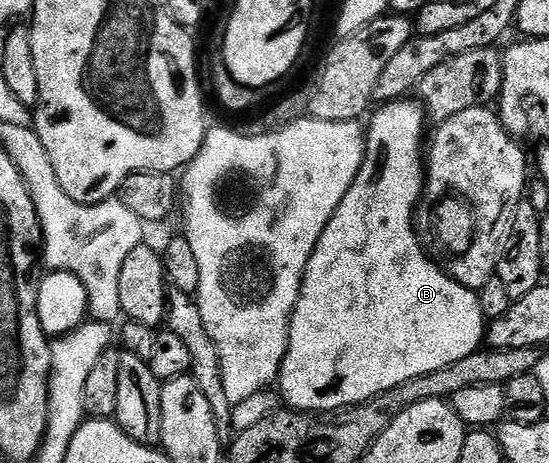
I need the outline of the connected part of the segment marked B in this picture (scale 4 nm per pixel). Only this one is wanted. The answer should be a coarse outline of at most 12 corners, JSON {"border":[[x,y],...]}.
{"border":[[373,111],[278,392],[336,412],[485,343],[414,223],[426,113]]}

